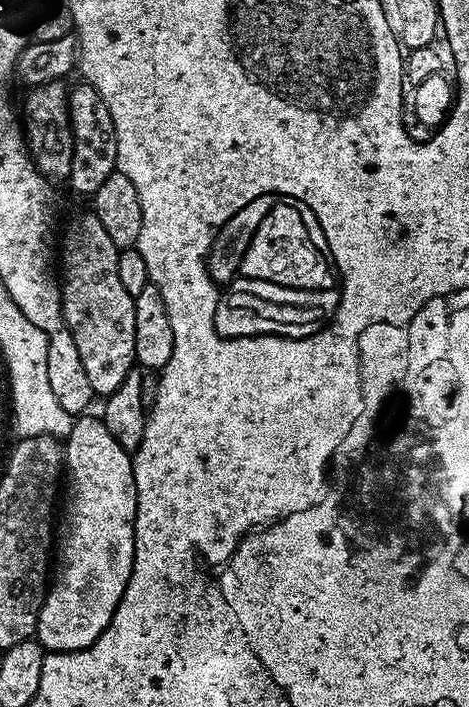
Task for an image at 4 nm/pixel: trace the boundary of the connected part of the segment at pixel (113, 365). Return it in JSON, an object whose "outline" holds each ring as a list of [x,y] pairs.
{"outline":[[[95,214],[87,215],[74,217],[64,232],[64,241],[58,244],[58,264],[62,269],[60,297],[64,325],[74,338],[74,346],[78,346],[78,355],[82,357],[82,367],[86,370],[86,378],[90,378],[92,391],[97,397],[107,398],[134,371],[136,298],[123,288],[118,275],[121,249],[114,246],[110,234],[106,234]]]}

